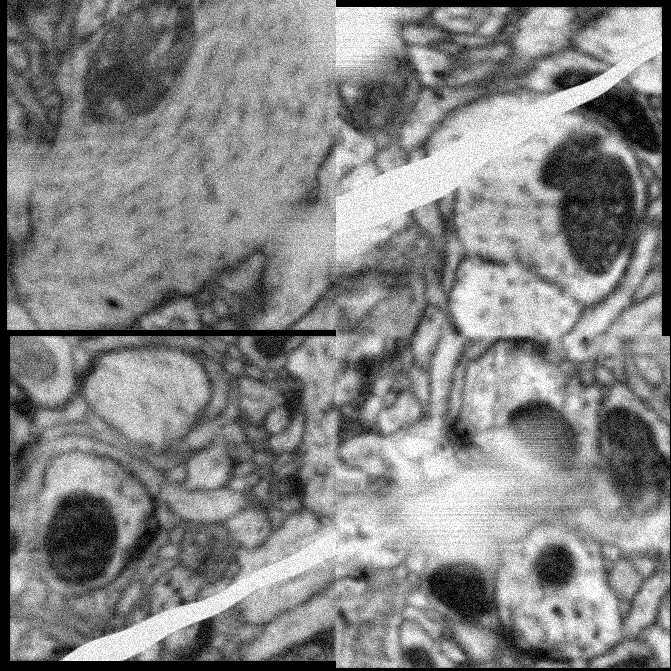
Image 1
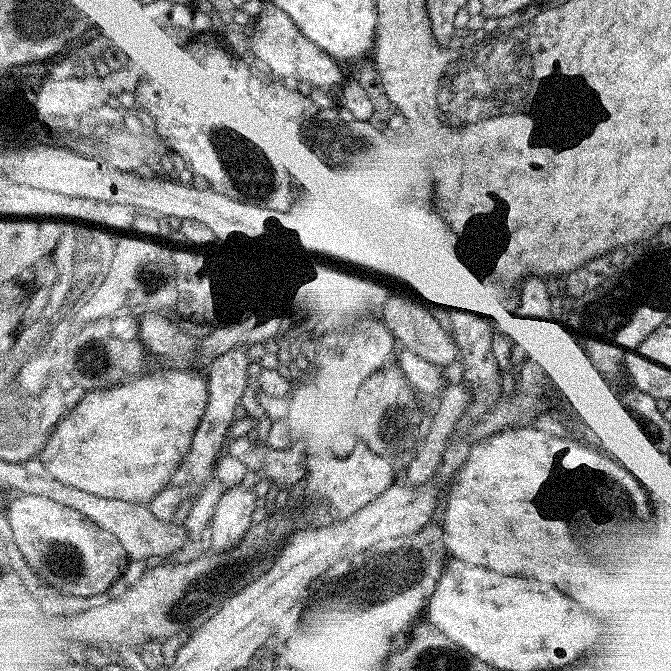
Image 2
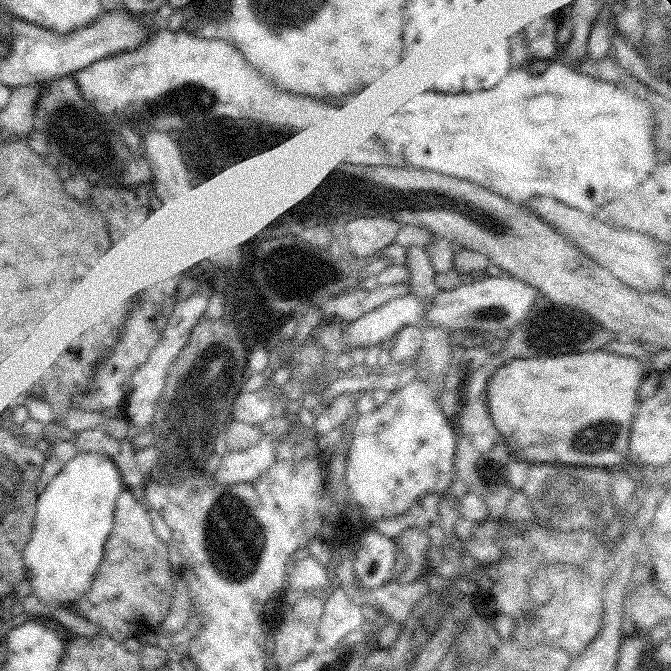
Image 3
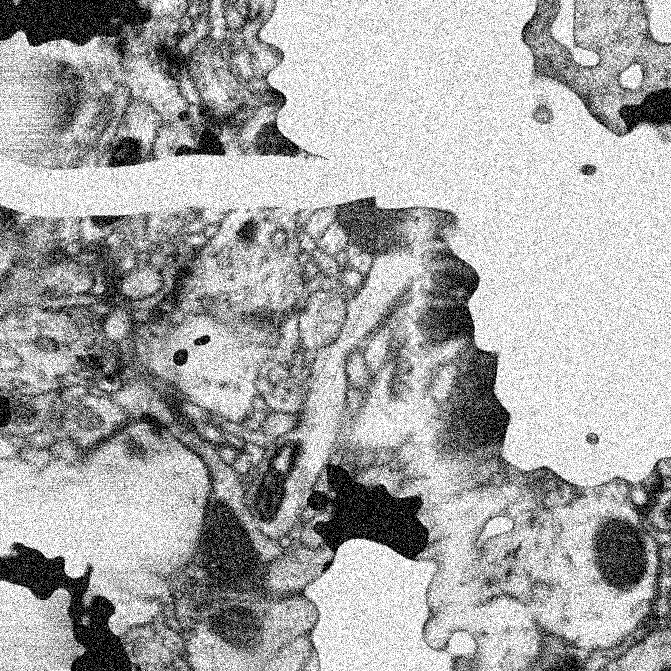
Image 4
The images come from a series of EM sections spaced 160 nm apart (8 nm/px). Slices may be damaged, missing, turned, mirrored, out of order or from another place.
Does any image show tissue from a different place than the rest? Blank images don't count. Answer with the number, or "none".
none

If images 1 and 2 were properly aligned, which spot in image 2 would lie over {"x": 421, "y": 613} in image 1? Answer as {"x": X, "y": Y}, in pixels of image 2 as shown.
{"x": 100, "y": 297}

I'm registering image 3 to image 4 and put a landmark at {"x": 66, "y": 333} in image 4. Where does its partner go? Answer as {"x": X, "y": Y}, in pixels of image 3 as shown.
{"x": 471, "y": 563}

